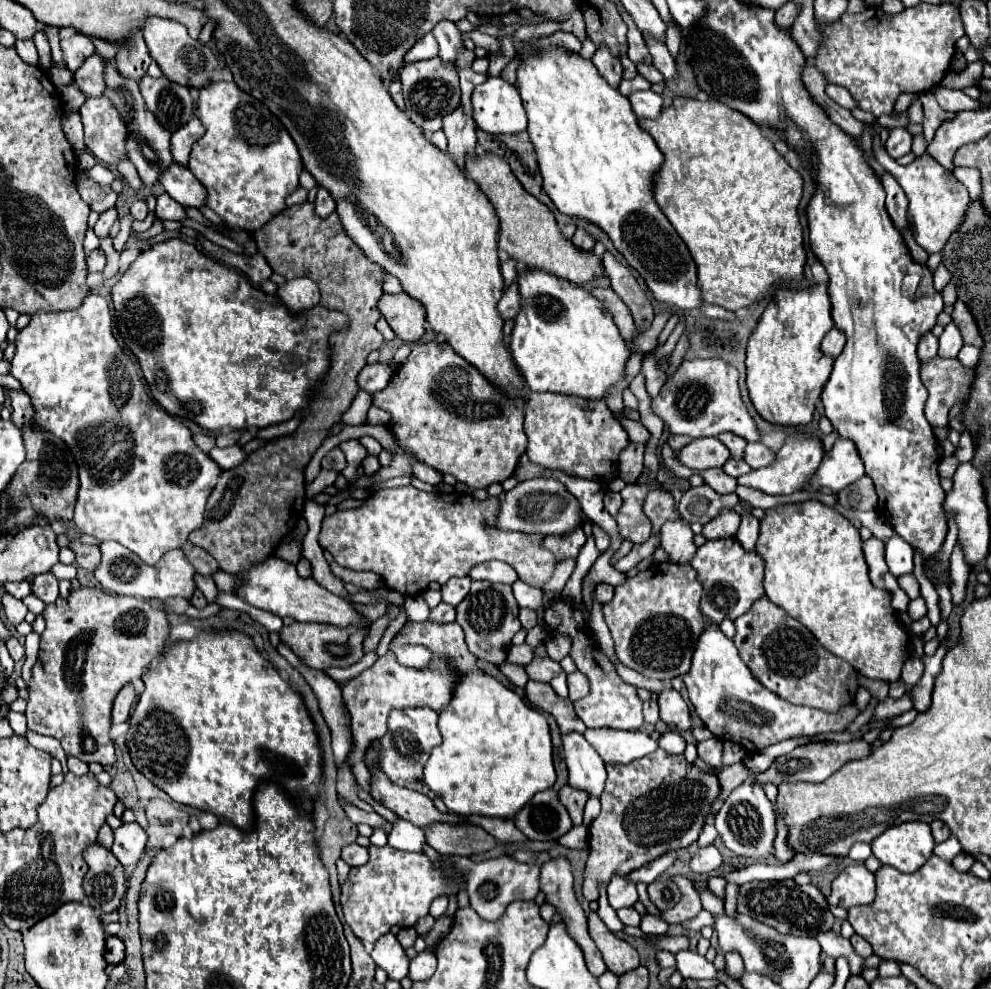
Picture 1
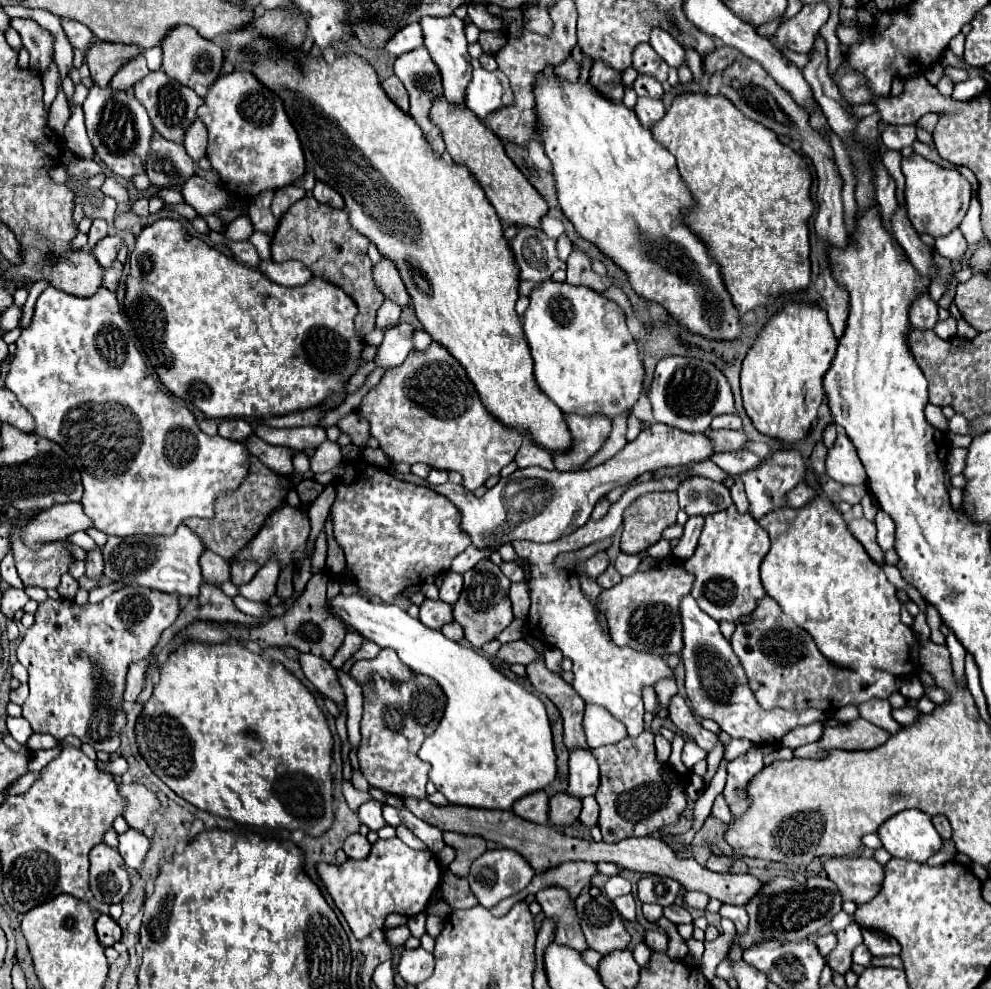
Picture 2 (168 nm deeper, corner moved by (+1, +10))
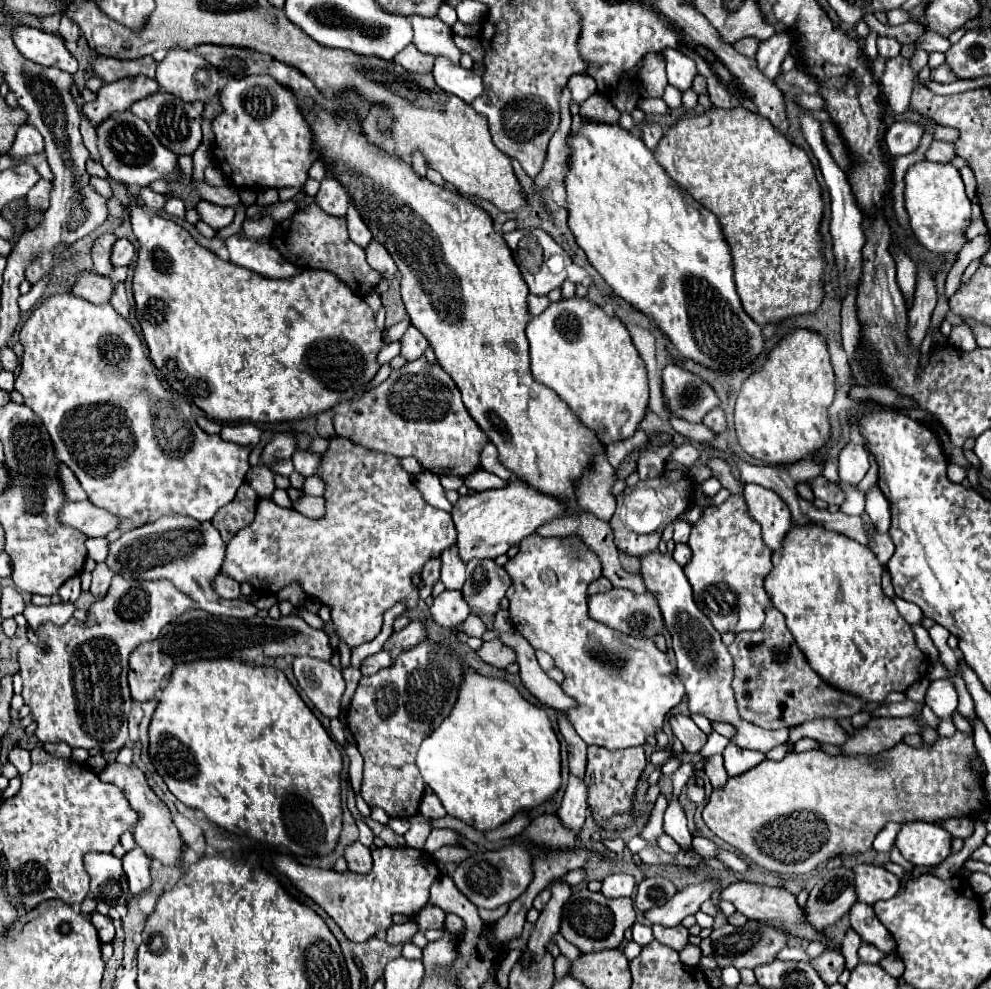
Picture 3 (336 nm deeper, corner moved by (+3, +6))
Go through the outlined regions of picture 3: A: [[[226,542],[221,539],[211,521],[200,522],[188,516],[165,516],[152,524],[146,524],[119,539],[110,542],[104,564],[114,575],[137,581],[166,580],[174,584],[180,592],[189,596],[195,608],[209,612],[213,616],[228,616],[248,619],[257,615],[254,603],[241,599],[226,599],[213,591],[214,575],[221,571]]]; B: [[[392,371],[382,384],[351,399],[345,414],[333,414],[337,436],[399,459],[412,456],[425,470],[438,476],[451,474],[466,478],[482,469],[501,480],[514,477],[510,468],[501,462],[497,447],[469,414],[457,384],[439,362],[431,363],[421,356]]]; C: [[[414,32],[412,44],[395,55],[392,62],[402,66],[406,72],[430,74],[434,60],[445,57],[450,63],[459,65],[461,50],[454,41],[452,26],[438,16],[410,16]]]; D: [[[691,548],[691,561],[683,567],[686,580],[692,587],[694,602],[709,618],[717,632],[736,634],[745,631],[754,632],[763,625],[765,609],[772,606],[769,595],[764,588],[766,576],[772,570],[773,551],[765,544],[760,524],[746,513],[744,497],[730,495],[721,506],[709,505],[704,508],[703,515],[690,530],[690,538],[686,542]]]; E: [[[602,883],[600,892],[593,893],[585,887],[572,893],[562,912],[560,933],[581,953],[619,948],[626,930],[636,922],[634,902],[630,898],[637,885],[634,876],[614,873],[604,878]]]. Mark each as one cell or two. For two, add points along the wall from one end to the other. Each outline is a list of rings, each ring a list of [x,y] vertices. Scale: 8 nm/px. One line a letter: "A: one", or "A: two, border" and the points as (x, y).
A: one
B: two, border (489, 440), (480, 452), (481, 468)
C: two, border (412, 44), (423, 53), (430, 54), (435, 58)
D: one
E: two, border (600, 891), (609, 898), (629, 897)

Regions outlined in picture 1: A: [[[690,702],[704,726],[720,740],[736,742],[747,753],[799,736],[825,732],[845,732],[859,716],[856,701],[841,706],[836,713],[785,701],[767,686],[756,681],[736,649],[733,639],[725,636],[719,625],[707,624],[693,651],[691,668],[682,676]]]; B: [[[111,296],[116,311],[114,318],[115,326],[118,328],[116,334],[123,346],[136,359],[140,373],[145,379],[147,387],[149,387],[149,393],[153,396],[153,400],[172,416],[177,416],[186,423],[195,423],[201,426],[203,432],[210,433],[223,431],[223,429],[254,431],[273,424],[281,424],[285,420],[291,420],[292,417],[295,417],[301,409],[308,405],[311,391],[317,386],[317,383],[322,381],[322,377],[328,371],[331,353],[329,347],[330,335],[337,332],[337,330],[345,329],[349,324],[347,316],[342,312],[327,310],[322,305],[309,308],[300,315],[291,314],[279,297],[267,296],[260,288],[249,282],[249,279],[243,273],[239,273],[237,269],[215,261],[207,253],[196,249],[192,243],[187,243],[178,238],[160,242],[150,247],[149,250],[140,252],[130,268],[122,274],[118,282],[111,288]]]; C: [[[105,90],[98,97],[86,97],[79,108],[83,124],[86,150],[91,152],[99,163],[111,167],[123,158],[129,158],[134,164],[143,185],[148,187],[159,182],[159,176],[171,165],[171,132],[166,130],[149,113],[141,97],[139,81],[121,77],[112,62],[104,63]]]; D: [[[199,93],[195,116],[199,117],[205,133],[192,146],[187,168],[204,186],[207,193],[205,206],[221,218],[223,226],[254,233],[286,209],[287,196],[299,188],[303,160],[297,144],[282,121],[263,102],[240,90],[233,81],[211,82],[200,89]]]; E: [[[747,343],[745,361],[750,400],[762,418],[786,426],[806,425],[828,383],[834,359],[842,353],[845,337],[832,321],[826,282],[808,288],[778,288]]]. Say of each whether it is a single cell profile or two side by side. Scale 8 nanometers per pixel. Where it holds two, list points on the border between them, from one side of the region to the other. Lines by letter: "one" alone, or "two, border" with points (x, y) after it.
A: one
B: one
C: two, border (103, 96), (110, 100), (124, 122), (127, 131), (125, 141), (127, 156)
D: one
E: two, border (833, 327), (825, 334), (820, 343), (821, 350), (833, 359)

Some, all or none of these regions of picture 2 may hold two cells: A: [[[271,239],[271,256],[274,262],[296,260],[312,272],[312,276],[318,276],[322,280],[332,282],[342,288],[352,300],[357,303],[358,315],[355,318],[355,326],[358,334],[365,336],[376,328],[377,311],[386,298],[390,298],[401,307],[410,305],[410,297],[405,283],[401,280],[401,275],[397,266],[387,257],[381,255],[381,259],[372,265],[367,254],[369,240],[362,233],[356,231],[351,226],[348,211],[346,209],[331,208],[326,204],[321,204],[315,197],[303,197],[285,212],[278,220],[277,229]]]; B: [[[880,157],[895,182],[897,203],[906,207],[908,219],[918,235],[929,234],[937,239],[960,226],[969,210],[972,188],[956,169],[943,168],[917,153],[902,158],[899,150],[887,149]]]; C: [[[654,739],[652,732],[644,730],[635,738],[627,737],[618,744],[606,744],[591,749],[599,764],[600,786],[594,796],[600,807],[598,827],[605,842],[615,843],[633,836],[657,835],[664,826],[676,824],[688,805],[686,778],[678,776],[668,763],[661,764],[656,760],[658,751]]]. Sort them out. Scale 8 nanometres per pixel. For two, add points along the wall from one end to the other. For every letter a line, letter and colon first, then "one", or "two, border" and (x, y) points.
A: two, border (373, 265), (371, 269), (372, 280), (386, 296)
B: two, border (902, 158), (900, 160), (900, 170), (905, 181), (903, 189), (905, 205)
C: one

